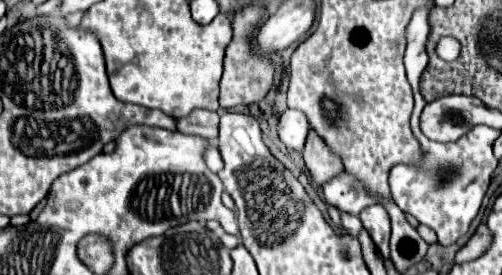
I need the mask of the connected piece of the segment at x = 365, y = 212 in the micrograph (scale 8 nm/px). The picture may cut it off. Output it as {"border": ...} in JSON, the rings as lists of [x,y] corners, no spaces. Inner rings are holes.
{"border":[[[373,204],[361,210],[359,214],[365,230],[373,238],[377,250],[381,252],[383,258],[389,258],[389,234],[391,234],[391,222],[381,204]]]}

